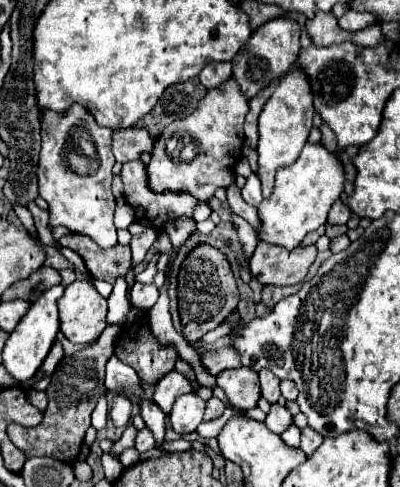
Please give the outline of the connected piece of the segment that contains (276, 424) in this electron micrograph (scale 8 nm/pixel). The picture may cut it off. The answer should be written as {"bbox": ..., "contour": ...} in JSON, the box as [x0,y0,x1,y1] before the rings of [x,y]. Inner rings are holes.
{"bbox":[264,405,292,435],"contour":[[[272,405],[270,413],[268,413],[266,421],[264,421],[264,425],[266,425],[272,433],[278,433],[278,435],[280,435],[290,423],[292,423],[292,415],[290,415],[284,407],[280,407],[280,405]]]}

